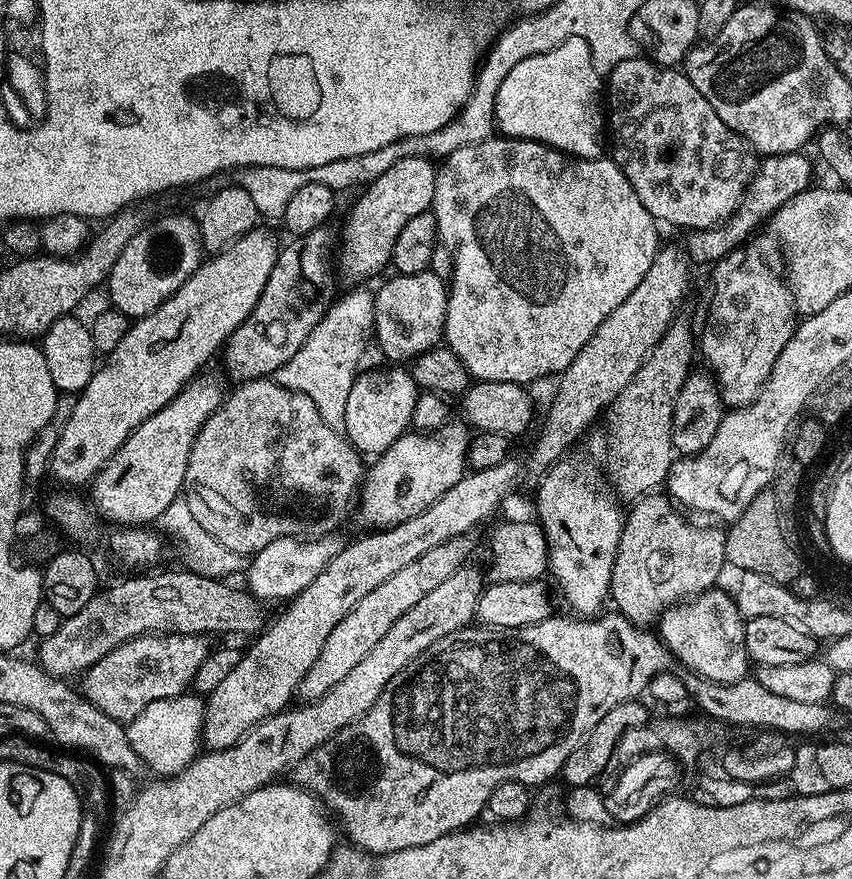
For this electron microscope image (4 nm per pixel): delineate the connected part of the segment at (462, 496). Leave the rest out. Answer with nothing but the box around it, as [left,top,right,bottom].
[203,458,520,750]

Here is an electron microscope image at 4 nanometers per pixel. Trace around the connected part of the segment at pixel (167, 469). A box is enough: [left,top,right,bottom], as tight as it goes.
[91,375,226,525]

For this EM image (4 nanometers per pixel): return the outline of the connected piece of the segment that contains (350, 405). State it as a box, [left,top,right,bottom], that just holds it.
[343,366,420,456]

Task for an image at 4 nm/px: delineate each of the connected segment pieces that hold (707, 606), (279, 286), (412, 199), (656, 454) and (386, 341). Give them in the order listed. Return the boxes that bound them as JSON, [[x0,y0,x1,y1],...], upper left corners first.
[[659,586,749,684],[222,226,334,382],[338,156,437,282],[606,322,698,502],[372,271,449,362]]

